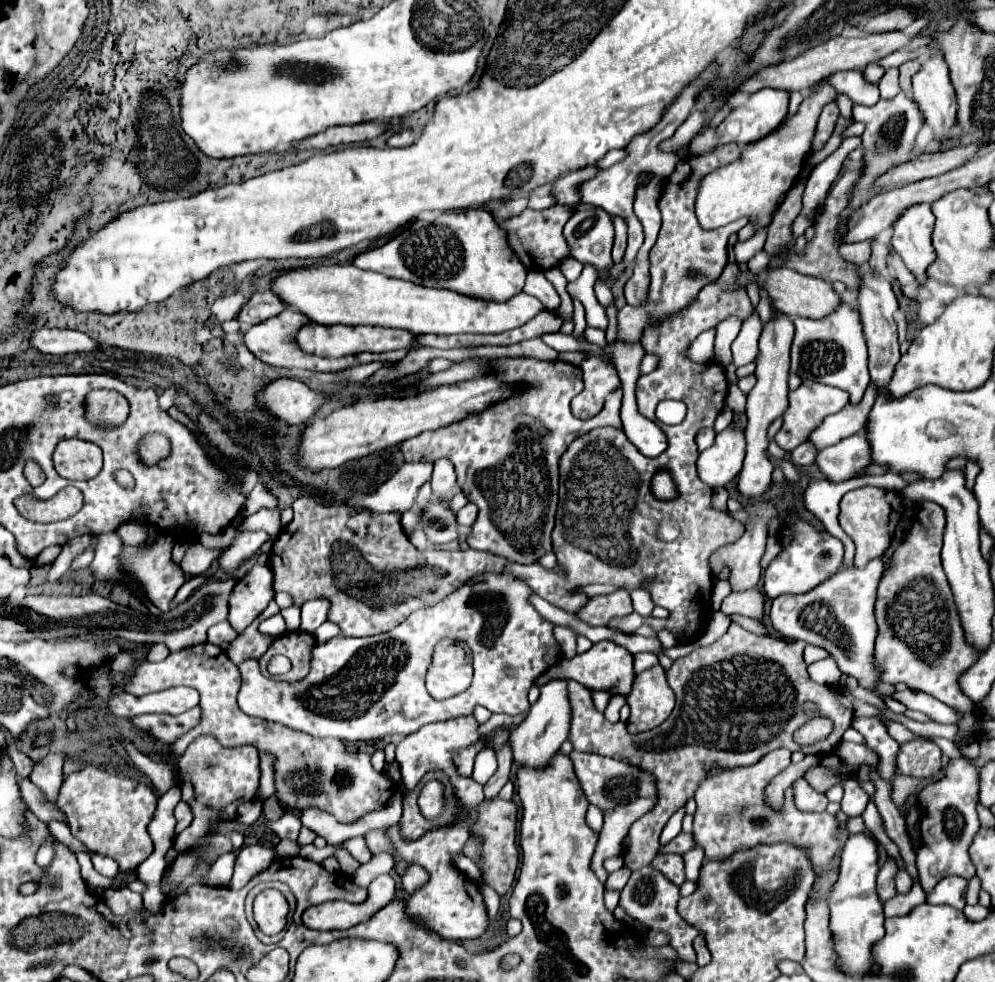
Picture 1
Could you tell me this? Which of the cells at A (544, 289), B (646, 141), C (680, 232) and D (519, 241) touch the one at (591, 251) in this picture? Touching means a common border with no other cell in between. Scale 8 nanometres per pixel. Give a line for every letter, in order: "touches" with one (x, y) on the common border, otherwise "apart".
A: apart
B: touches (605, 210)
C: apart
D: touches (565, 237)

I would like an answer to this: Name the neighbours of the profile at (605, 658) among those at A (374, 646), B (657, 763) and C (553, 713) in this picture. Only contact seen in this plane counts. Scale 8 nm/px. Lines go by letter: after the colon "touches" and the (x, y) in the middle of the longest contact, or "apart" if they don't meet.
A: touches (546, 670)
B: touches (581, 684)
C: touches (552, 679)

